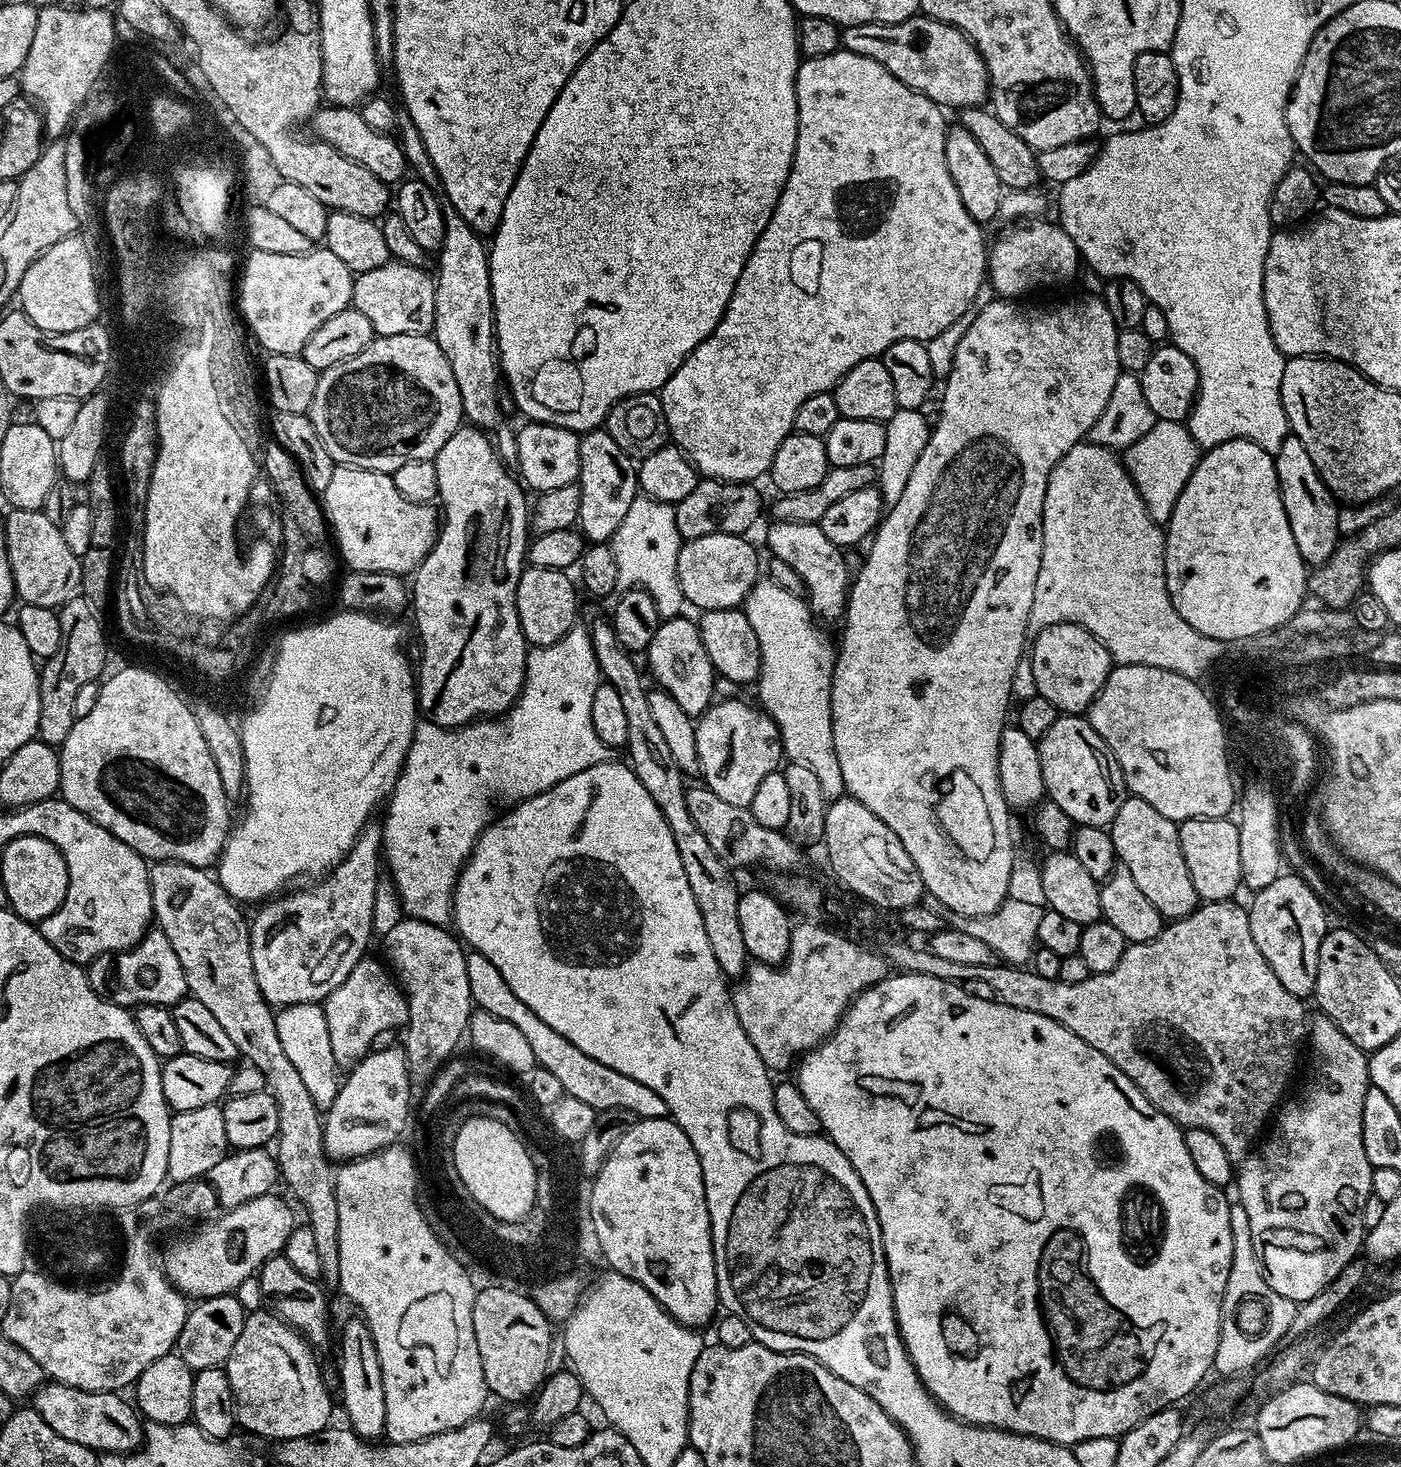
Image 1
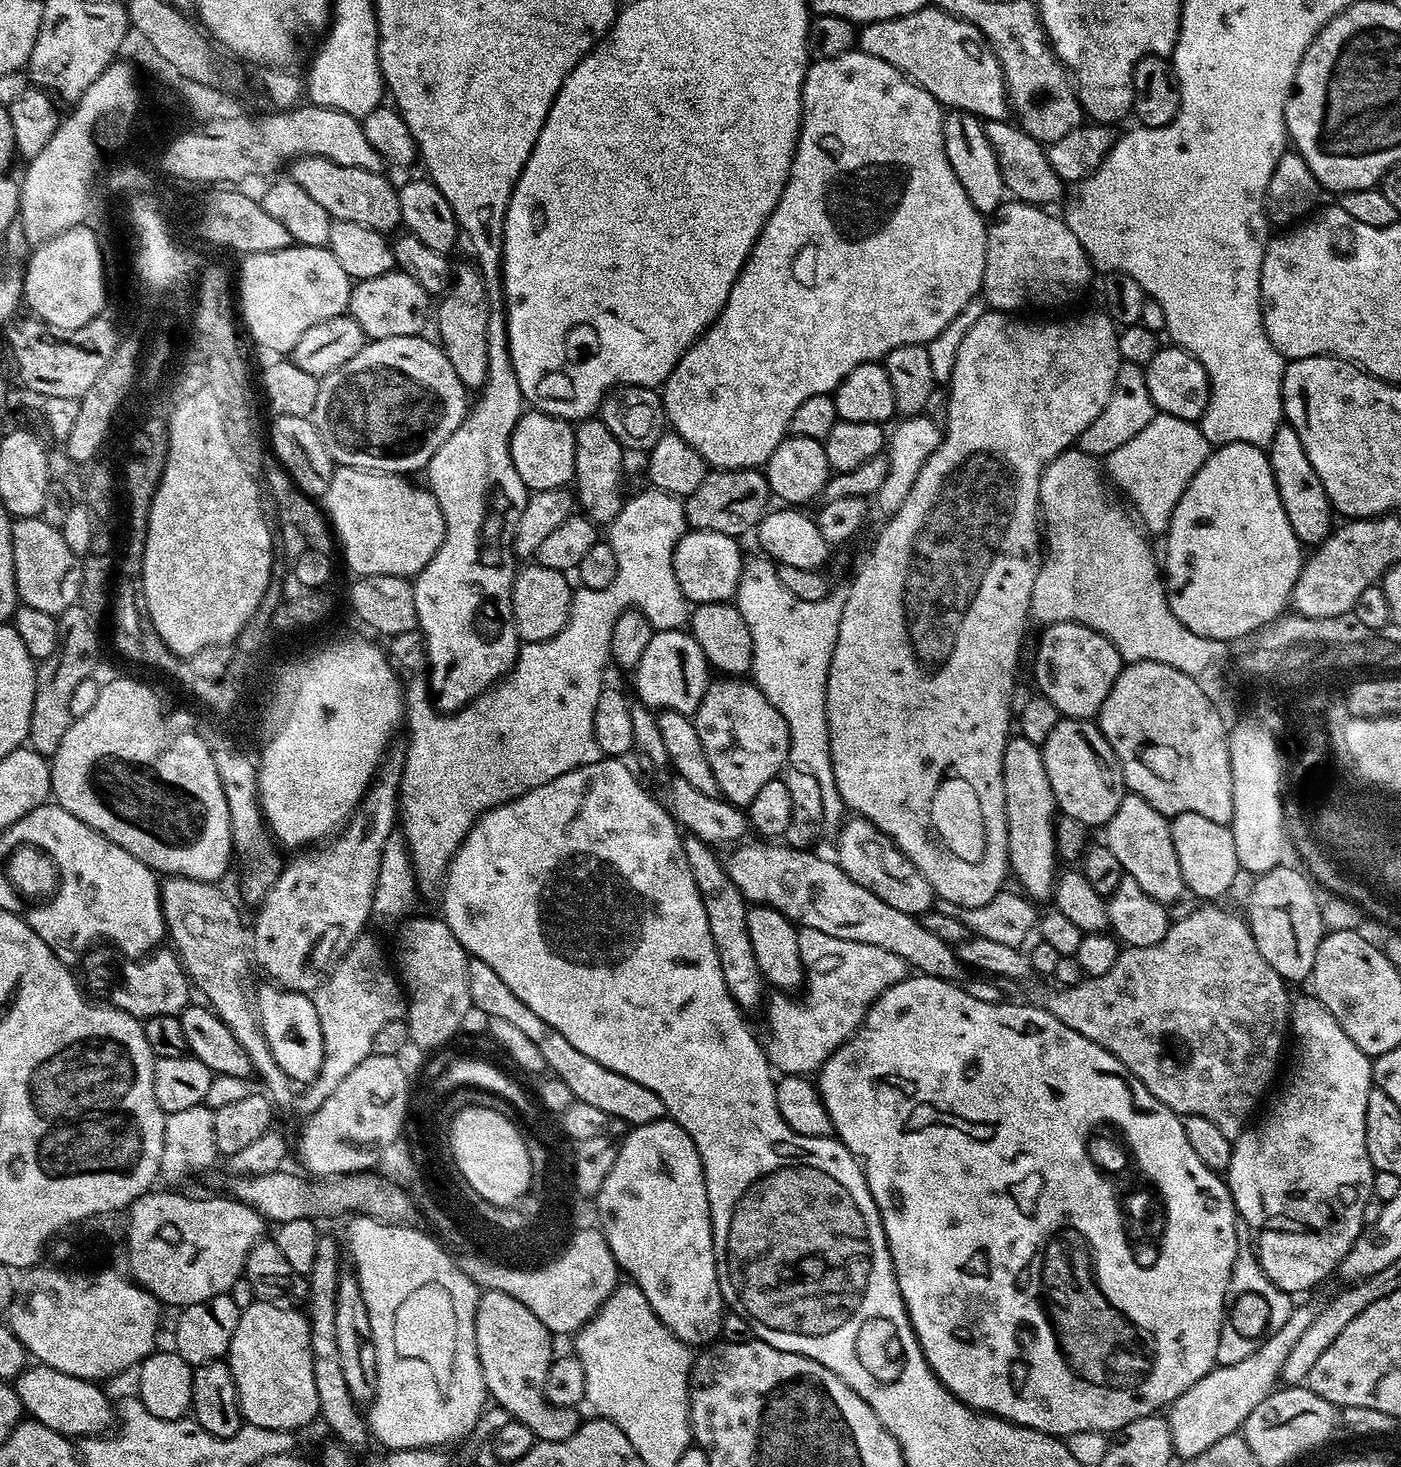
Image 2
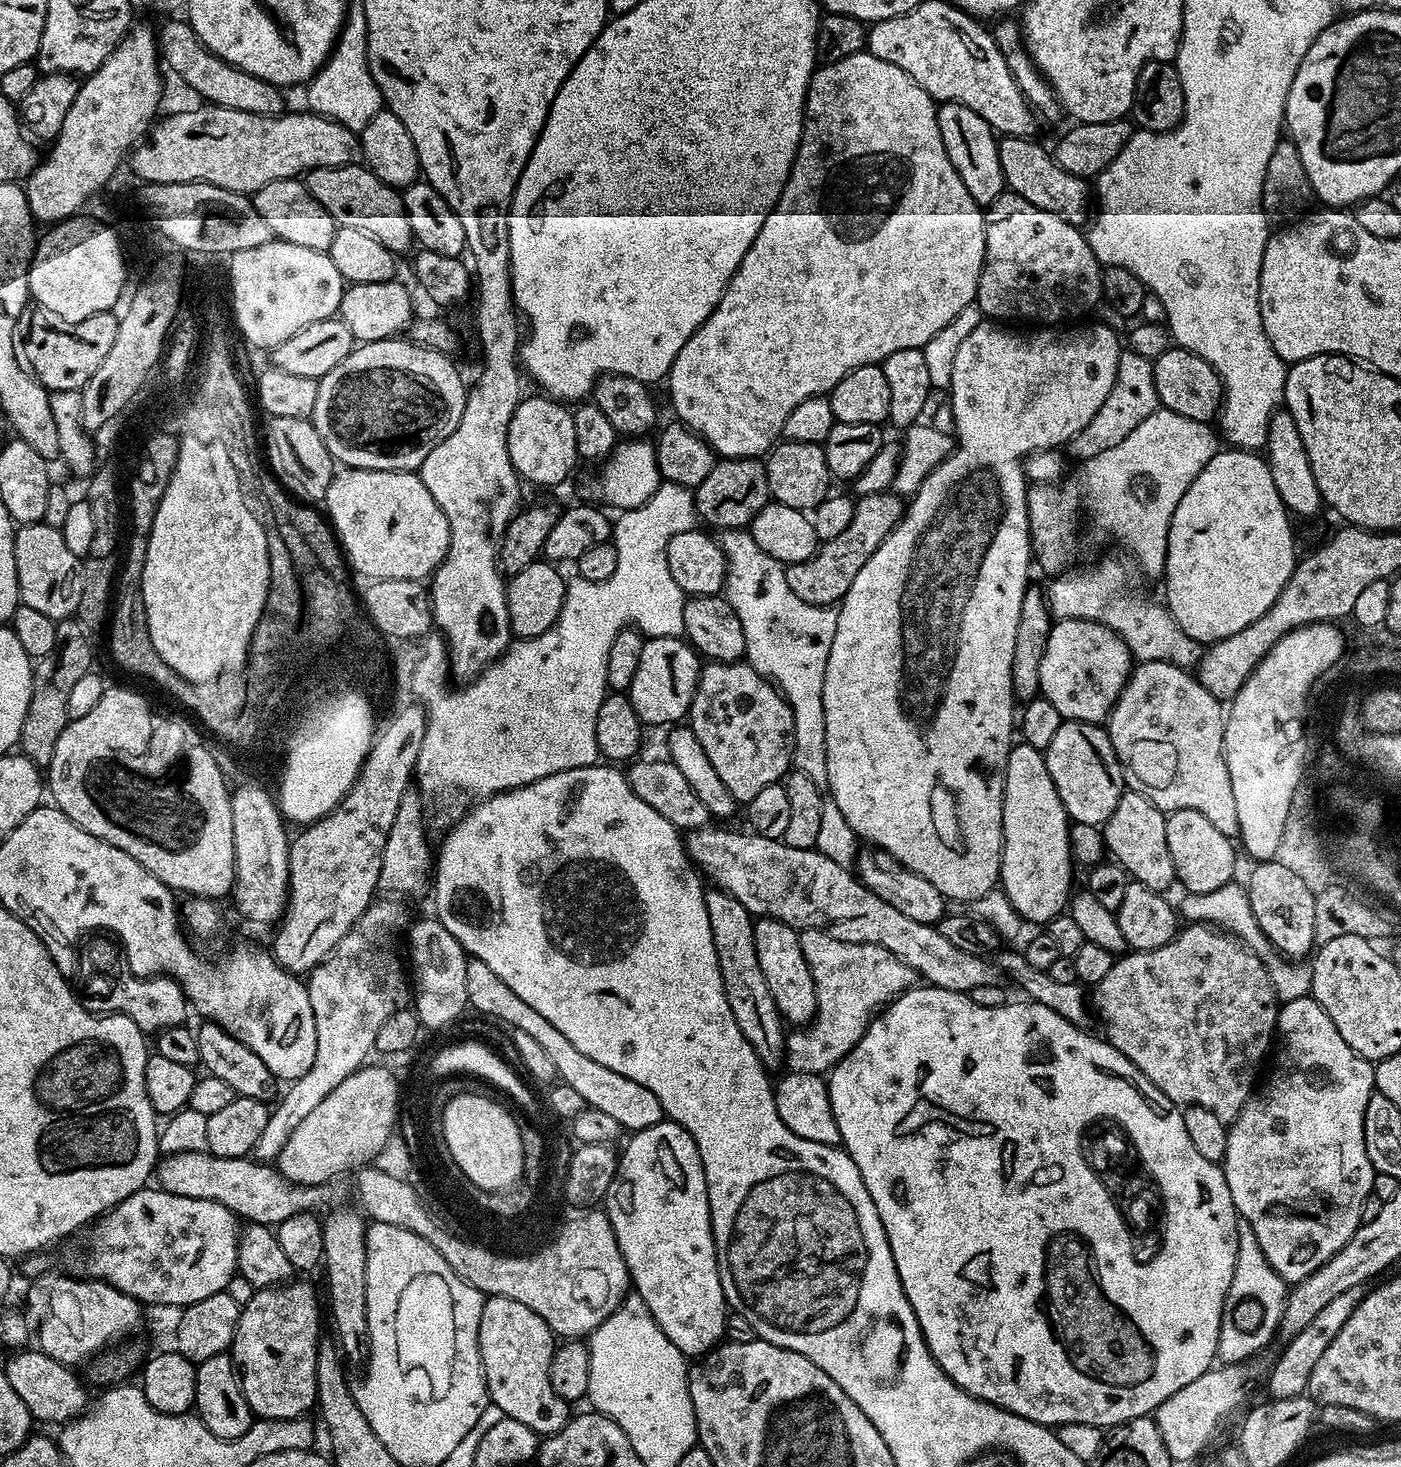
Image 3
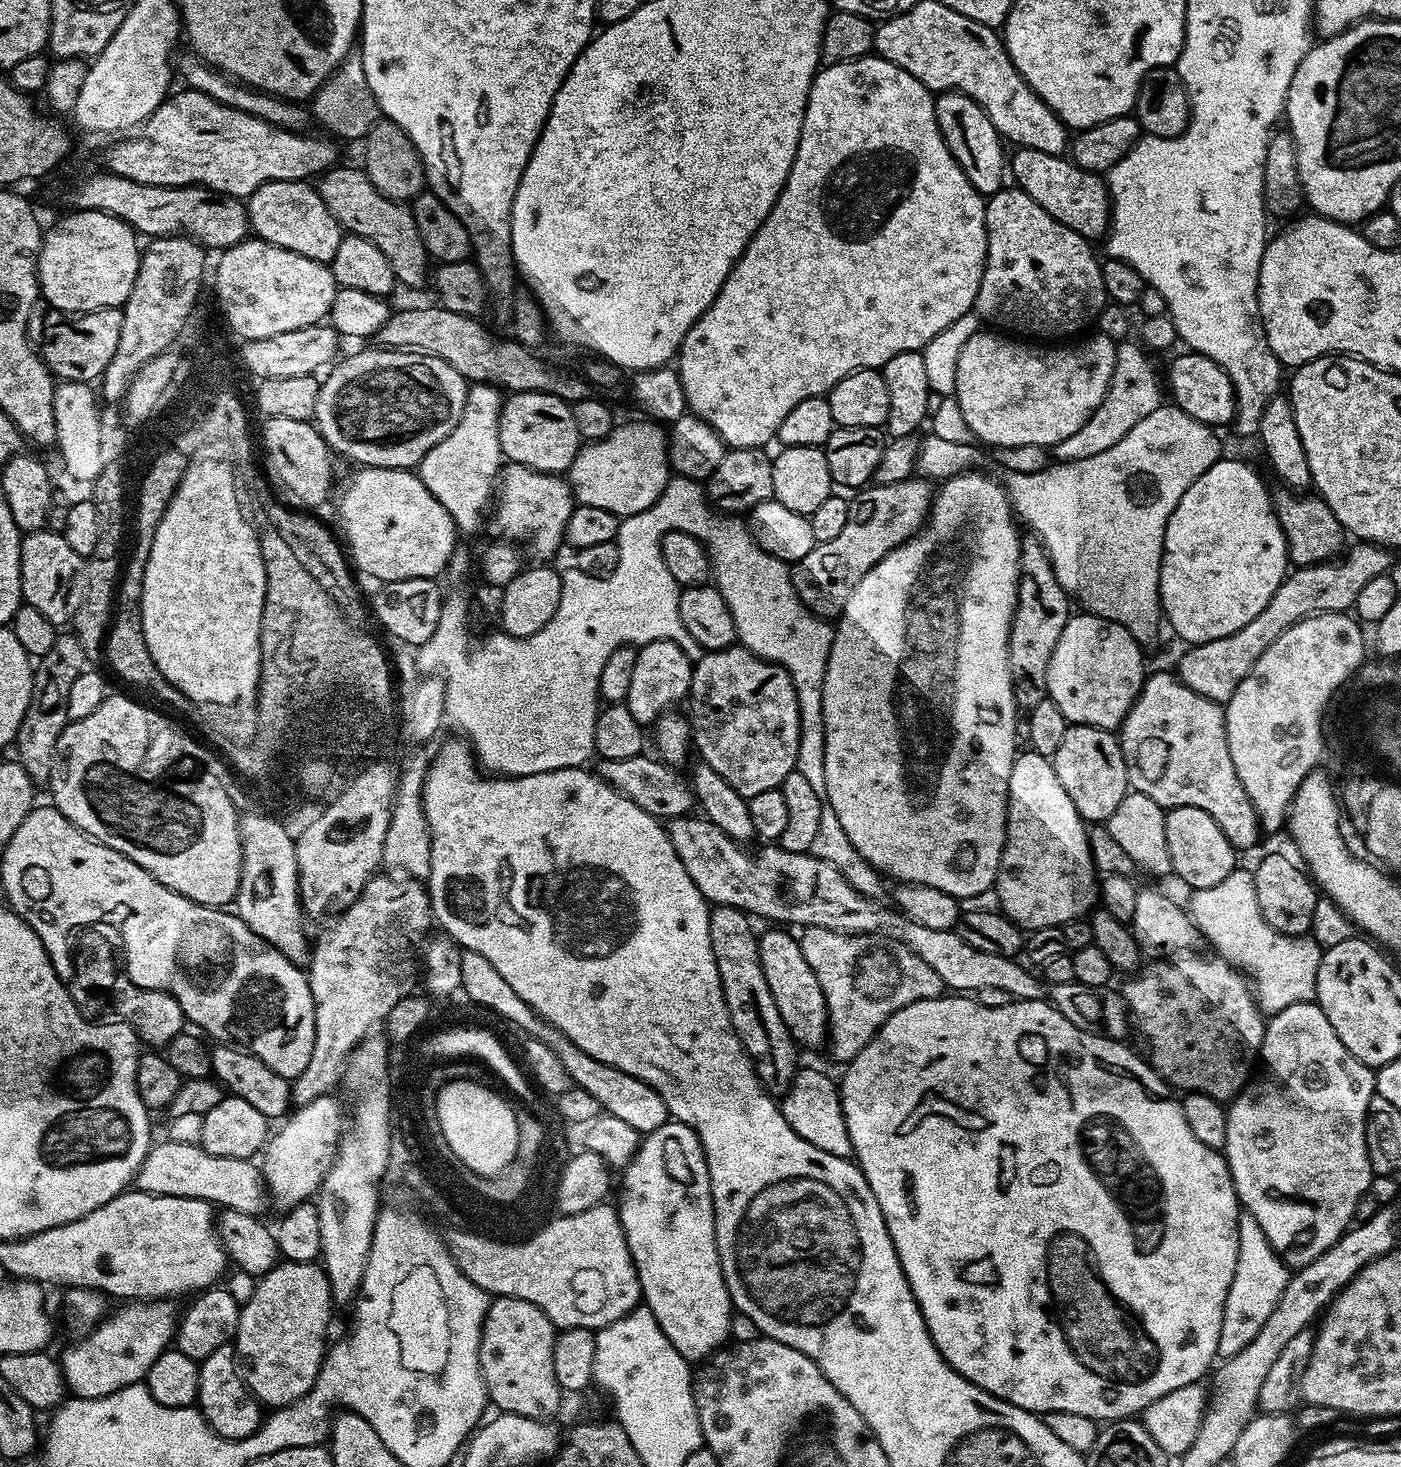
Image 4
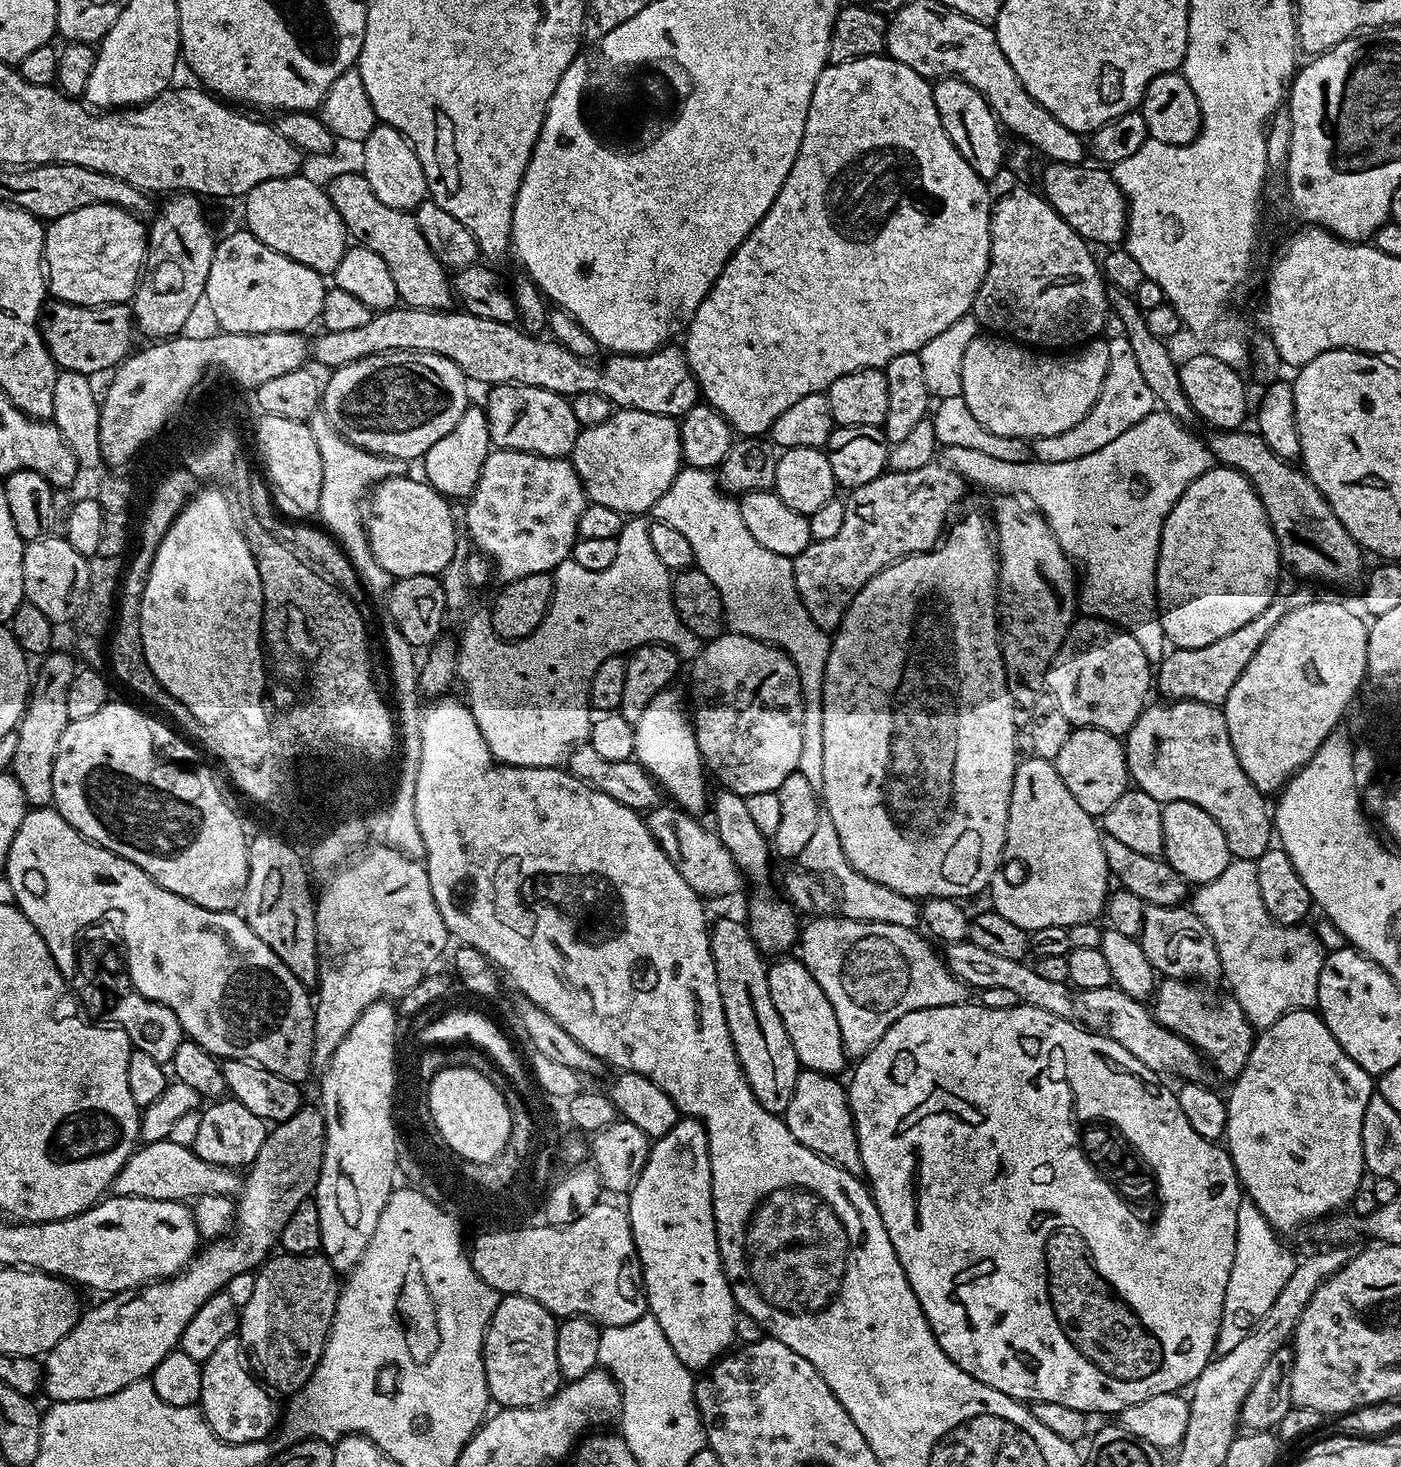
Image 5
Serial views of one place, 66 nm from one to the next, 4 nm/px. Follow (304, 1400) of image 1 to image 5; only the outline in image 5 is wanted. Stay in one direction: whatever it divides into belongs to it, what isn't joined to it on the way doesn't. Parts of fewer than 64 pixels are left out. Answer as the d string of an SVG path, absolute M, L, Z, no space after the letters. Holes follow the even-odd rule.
M323 1254L279 1255L273 1255L265 1260L256 1272L254 1294L250 1297L250 1302L246 1302L242 1306L240 1313L238 1339L250 1360L250 1355L252 1355L253 1362L260 1367L259 1375L269 1389L275 1390L277 1393L295 1394L314 1374L320 1361L320 1355L324 1352L324 1343L327 1342L328 1332L332 1329L332 1319L336 1313L336 1303L340 1297L342 1284L334 1266Z

